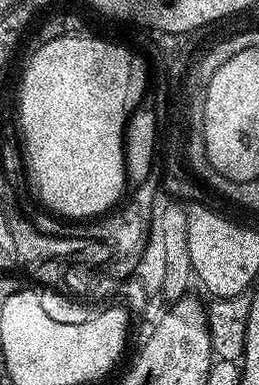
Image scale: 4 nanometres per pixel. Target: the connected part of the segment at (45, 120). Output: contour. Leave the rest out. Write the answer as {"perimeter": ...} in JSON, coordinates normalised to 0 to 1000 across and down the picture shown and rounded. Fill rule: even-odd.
{"perimeter":[[[255,101],[255,122],[201,122],[185,143],[124,153],[93,205],[85,400],[120,483],[166,517],[185,517],[197,538],[236,538],[255,556],[309,558],[340,574],[355,558],[386,564],[429,551],[467,525],[463,504],[486,488],[479,275],[502,268],[510,184],[502,148],[448,122],[355,122],[347,106]]]}

